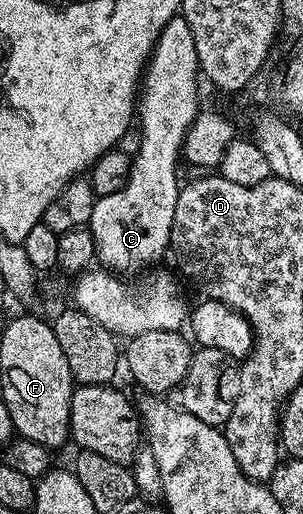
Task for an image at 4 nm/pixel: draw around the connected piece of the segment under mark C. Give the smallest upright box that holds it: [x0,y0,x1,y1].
[87,16,202,272]

